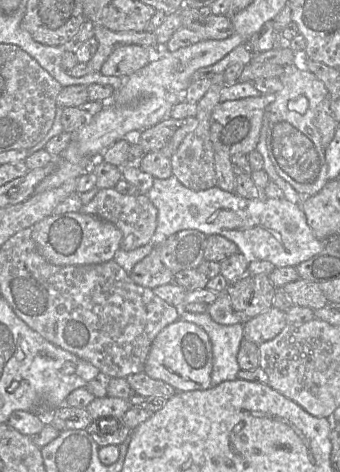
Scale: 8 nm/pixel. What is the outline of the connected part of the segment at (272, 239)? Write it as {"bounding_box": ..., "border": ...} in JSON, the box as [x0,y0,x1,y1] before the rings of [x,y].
{"bounding_box":[113,175,324,275],"border":[[[174,175],[167,179],[154,179],[147,196],[157,209],[157,226],[151,242],[132,251],[119,249],[113,258],[117,265],[129,275],[133,267],[149,255],[154,247],[161,245],[174,233],[186,229],[198,230],[206,236],[221,235],[236,244],[239,252],[244,255],[247,262],[269,261],[275,267],[296,267],[318,254],[323,248],[324,241],[320,241],[314,236],[301,206],[290,202],[286,198],[267,198],[262,193],[259,198],[246,199],[236,193],[224,191],[218,186],[207,190],[194,191],[185,187]]]}

